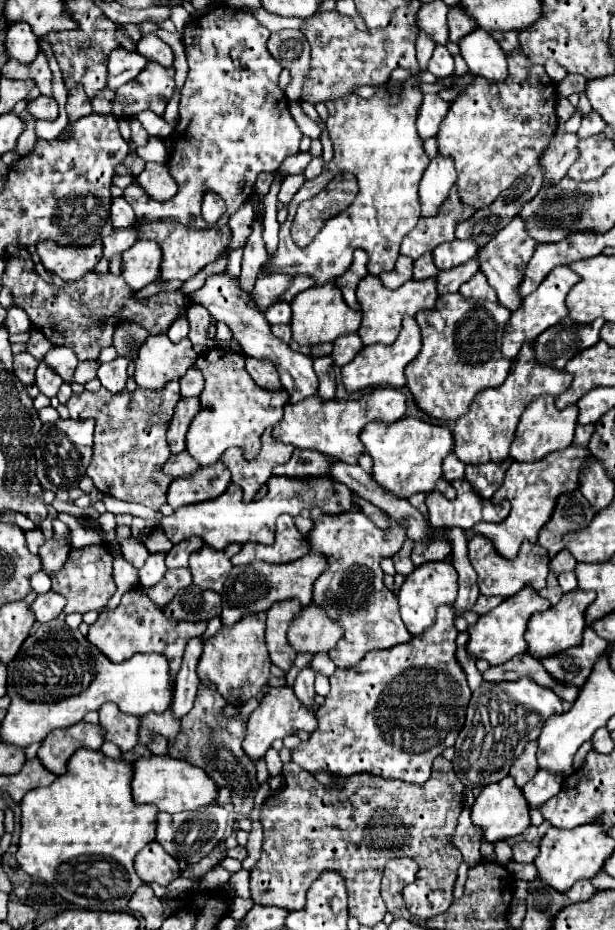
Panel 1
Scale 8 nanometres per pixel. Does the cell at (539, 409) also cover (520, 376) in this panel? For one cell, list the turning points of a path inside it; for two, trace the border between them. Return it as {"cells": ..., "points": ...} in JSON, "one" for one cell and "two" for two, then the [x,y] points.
{"cells":"two","points":[[510,458],[510,448],[514,441],[515,431],[525,409],[537,397],[550,395],[554,398]]}

